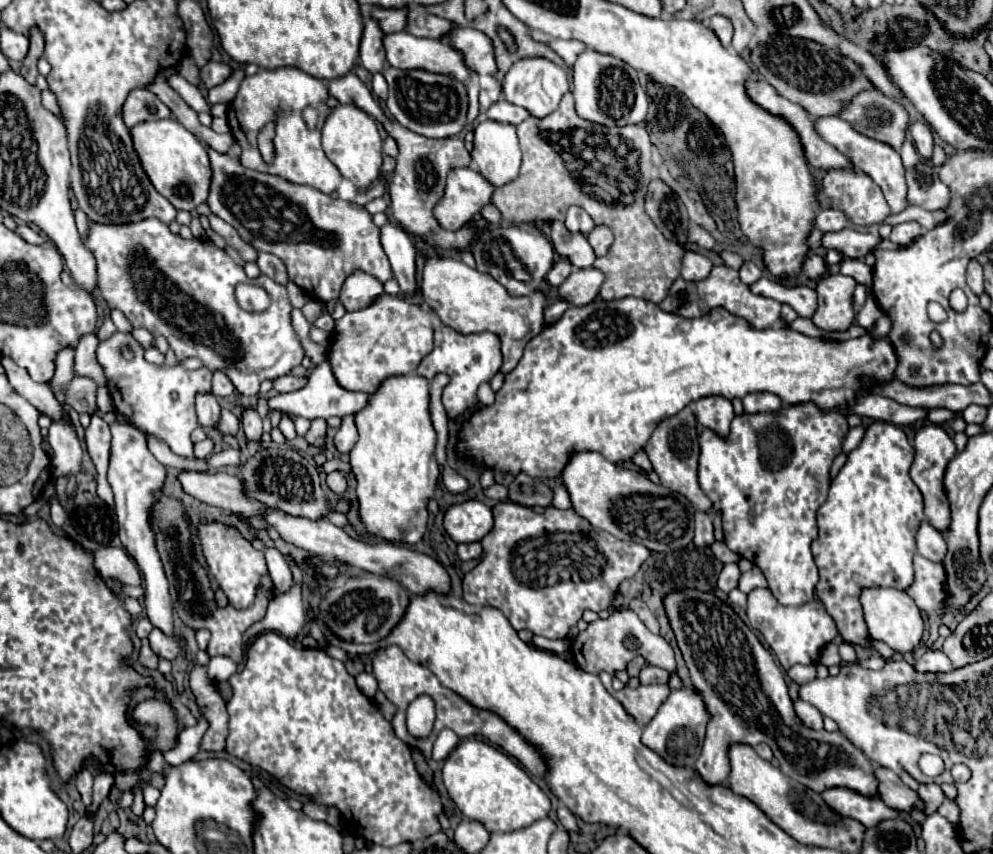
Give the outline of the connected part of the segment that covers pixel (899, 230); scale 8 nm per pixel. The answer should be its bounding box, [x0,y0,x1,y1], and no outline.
[890,221,922,245]

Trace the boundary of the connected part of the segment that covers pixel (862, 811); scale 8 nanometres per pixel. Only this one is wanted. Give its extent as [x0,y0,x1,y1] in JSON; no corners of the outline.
[822,789,898,827]

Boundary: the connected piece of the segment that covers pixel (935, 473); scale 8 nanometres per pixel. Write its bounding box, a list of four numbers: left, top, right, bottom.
[910,425,956,533]

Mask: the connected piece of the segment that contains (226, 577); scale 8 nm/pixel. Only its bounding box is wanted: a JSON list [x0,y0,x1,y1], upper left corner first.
[200,521,268,609]

